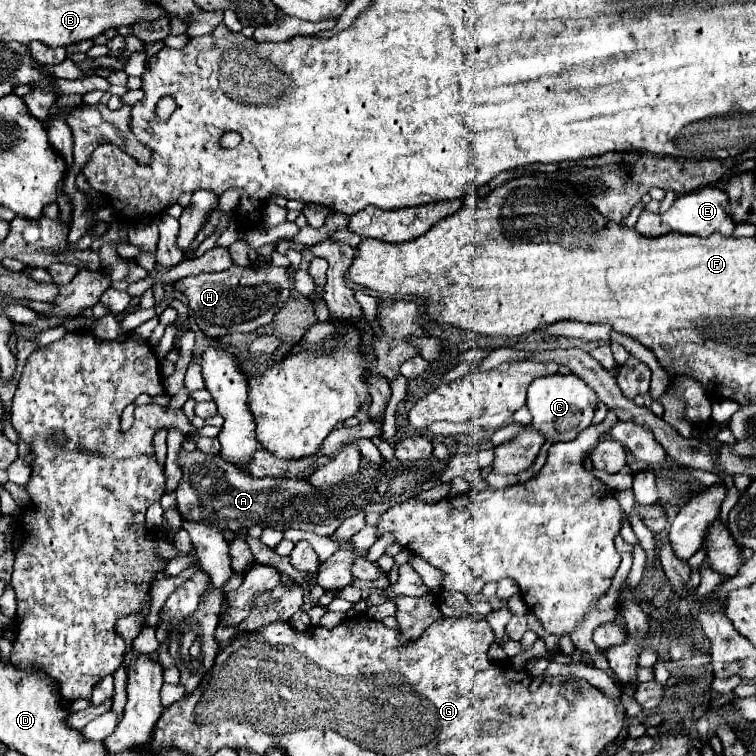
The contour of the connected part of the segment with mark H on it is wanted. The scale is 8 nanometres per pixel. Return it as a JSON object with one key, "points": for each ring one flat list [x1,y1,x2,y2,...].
{"points":[[232,266,224,272,216,274,198,274,188,276,172,286,188,298,190,316,196,326,208,338,222,338,234,332,252,332,260,326,272,322,272,318,280,312,290,296,290,274,286,268,268,266,268,268,244,268]]}

